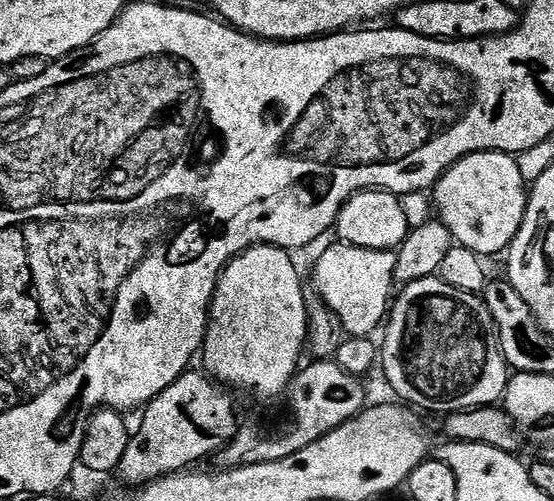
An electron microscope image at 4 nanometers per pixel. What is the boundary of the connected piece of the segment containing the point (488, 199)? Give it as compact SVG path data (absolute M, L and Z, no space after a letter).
M481 151L464 157L442 174L432 191L436 215L459 247L472 249L479 257L501 256L524 221L528 179L519 160L499 151Z

